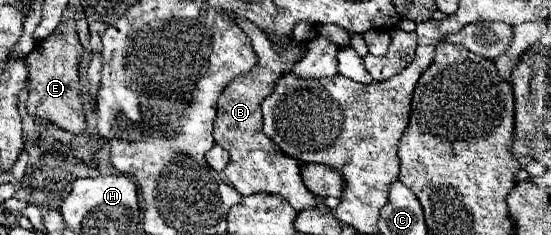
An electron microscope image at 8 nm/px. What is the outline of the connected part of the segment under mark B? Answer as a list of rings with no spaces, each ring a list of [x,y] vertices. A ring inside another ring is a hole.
[[[238,17],[236,19],[239,27],[249,34],[249,38],[253,40],[253,50],[259,58],[257,66],[247,72],[245,76],[237,76],[237,80],[233,80],[225,92],[219,98],[219,108],[217,108],[217,118],[215,118],[215,126],[213,126],[213,138],[215,142],[225,148],[229,152],[229,164],[223,170],[227,180],[243,194],[259,194],[259,192],[267,192],[267,194],[281,194],[295,210],[305,210],[305,208],[315,208],[317,206],[317,198],[305,188],[305,184],[301,184],[301,172],[299,172],[299,162],[285,156],[263,132],[263,116],[261,116],[261,100],[265,96],[269,96],[275,88],[275,82],[281,78],[281,74],[289,72],[293,68],[293,64],[297,60],[301,60],[303,56],[303,48],[305,44],[301,44],[299,48],[279,48],[277,44],[273,44],[261,28],[257,28],[255,24],[249,20]]]

